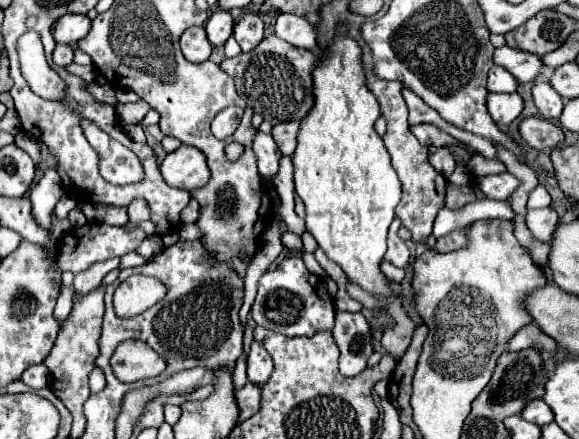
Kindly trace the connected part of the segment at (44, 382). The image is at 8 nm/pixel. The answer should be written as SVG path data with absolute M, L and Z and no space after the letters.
M35 364L35 366L29 366L21 380L29 386L29 388L47 388L51 384L51 378L49 378L49 370L45 370L43 364Z

